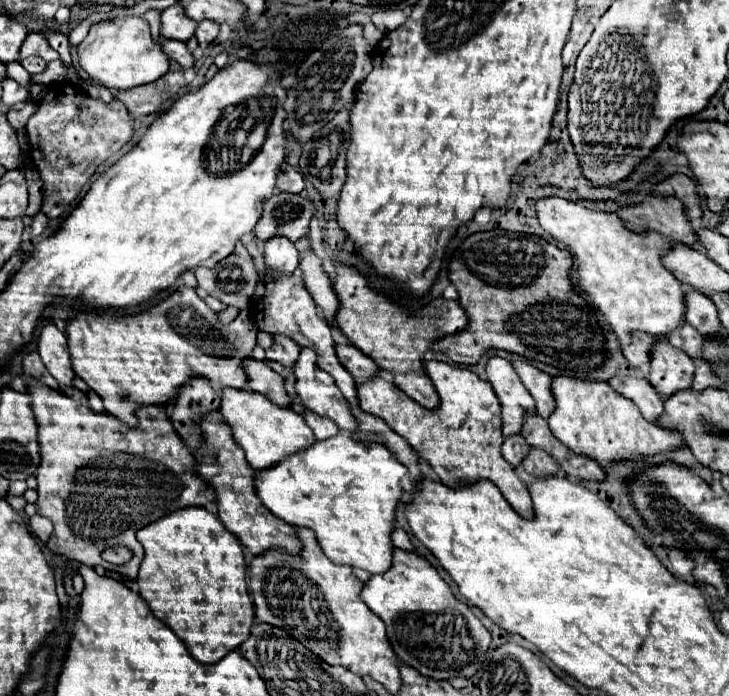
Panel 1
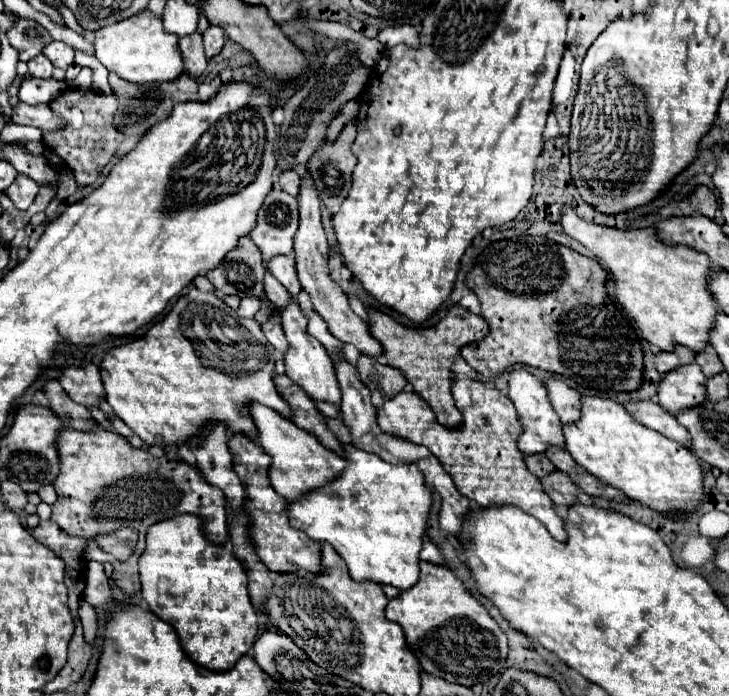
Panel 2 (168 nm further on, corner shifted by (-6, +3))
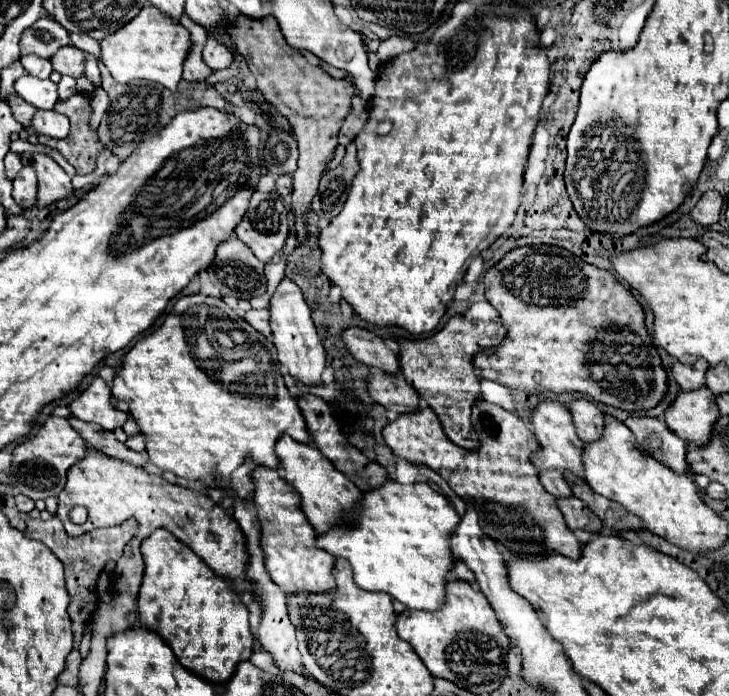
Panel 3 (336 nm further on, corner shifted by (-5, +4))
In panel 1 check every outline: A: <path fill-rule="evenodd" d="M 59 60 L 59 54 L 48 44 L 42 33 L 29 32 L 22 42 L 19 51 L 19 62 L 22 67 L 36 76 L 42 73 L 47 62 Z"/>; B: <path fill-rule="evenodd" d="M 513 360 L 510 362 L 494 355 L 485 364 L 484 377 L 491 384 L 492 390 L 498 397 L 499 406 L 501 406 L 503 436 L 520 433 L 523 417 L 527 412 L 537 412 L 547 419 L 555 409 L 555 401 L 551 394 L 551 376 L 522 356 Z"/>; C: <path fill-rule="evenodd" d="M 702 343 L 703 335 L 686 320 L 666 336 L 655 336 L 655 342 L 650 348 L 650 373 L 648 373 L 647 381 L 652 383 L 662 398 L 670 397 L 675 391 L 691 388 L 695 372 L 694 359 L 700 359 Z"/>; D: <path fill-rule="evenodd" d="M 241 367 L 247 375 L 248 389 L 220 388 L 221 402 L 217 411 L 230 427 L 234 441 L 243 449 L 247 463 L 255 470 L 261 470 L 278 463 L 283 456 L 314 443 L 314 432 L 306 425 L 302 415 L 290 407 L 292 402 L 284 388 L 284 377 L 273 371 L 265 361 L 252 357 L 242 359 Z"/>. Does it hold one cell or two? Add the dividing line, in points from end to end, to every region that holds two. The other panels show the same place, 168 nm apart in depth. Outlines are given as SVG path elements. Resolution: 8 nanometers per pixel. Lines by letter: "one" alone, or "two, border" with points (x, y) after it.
A: two, border (19, 60), (27, 56), (39, 55), (47, 61)
B: two, border (511, 362), (513, 370), (533, 399), (535, 411)
C: two, border (666, 336), (665, 338), (672, 345), (683, 350), (693, 360)
D: two, border (248, 389), (257, 390), (265, 394), (276, 405), (289, 406)

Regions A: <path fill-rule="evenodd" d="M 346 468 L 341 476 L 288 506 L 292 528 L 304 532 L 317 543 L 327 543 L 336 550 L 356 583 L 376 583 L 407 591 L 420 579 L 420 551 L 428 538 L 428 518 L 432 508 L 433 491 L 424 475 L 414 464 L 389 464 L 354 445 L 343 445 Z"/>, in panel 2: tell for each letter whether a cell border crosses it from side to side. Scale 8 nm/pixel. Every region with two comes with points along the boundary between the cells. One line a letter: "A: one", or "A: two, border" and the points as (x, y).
A: one

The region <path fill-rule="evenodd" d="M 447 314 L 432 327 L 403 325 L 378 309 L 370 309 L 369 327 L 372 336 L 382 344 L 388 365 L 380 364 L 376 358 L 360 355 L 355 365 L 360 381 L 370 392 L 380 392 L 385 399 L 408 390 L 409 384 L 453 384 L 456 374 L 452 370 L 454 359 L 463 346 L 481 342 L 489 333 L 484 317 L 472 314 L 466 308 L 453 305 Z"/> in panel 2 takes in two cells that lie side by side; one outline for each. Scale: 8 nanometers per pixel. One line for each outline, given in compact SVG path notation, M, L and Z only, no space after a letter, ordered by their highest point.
M453 305L447 314L432 327L403 325L378 309L370 309L369 327L372 336L382 344L388 365L404 373L409 384L453 384L456 374L452 370L454 359L463 346L481 342L489 333L484 317L472 314L466 308Z
M360 355L355 365L360 381L370 392L380 392L385 399L408 390L408 381L404 373L386 364L380 364L376 358Z

